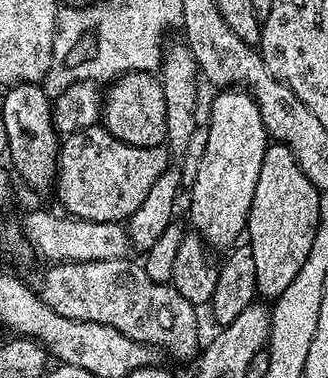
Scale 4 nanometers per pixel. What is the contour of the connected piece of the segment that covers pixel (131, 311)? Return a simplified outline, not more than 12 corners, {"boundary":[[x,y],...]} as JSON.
{"boundary":[[131,258],[48,266],[55,313],[194,360],[196,304]]}

